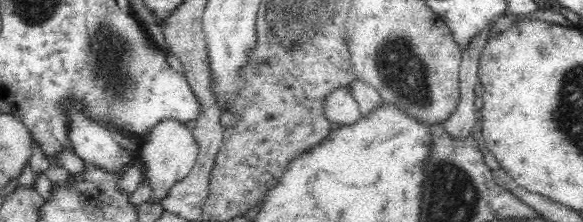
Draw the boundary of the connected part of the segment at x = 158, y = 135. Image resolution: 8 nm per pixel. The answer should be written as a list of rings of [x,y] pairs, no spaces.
[[[169,119],[158,122],[147,138],[141,141],[135,154],[143,166],[143,182],[150,188],[149,202],[160,203],[166,198],[166,192],[190,174],[198,156],[198,145],[194,135],[185,123]]]

